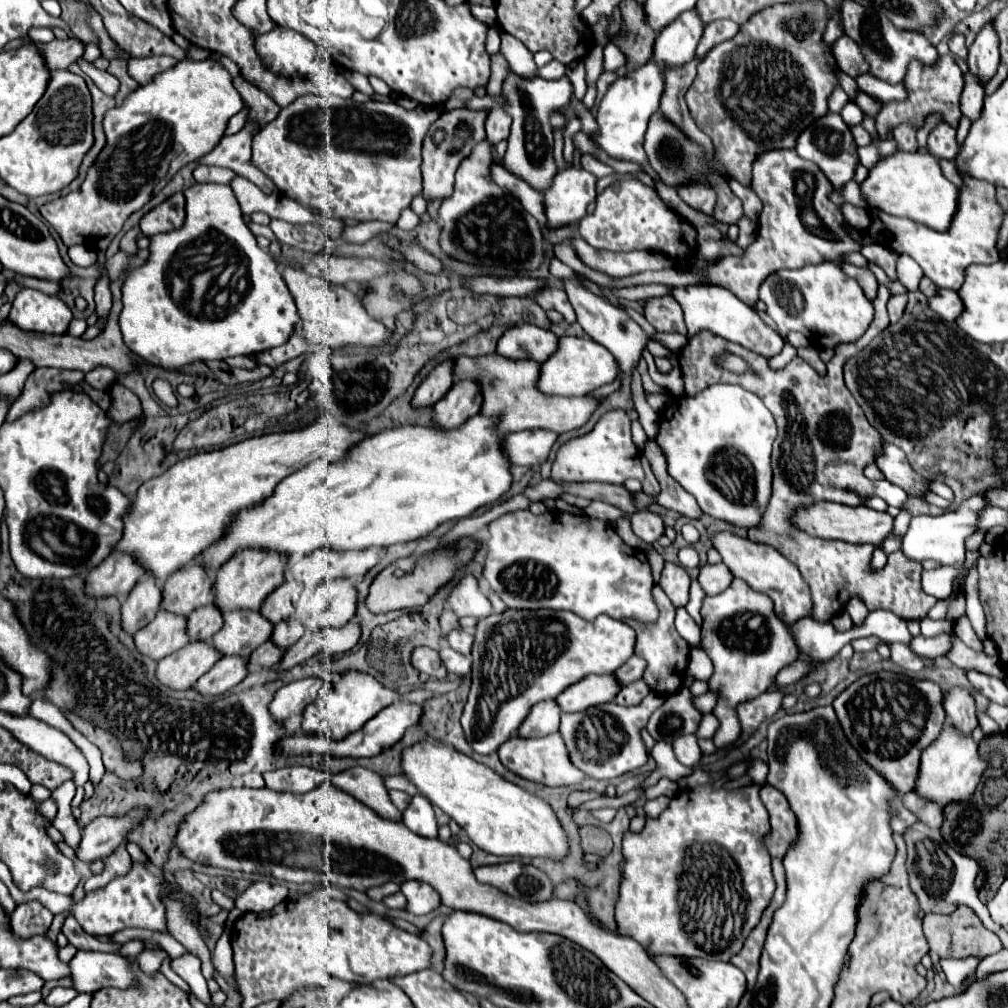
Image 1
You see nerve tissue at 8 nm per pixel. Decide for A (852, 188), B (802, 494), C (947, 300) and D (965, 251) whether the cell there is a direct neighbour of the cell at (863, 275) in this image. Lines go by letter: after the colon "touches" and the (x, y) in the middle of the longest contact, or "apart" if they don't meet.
A: apart
B: touches (876, 294)
C: apart
D: apart

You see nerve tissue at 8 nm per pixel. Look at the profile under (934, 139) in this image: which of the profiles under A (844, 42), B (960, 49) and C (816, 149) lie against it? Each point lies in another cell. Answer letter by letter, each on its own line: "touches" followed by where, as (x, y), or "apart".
A: apart
B: apart
C: apart

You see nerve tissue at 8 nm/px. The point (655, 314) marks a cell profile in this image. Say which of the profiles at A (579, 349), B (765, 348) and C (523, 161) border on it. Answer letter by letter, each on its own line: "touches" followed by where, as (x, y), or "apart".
A: apart
B: touches (681, 310)
C: apart

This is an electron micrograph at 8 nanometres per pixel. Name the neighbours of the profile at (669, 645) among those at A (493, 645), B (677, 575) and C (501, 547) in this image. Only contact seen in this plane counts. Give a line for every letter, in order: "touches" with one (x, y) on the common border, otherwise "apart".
A: touches (635, 634)
B: touches (667, 595)
C: touches (657, 608)

